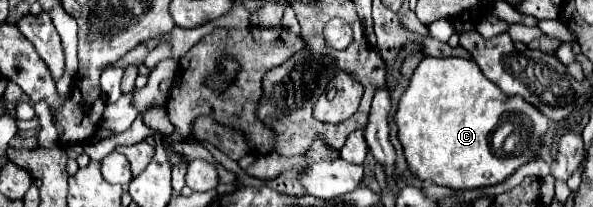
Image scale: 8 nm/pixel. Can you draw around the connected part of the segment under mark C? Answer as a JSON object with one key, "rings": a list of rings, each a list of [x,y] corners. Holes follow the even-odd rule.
{"rings":[[[425,57],[411,77],[395,117],[399,125],[399,141],[405,149],[411,173],[421,181],[429,179],[451,189],[479,189],[503,183],[513,171],[537,157],[543,145],[543,135],[551,125],[551,121],[535,105],[529,105],[523,97],[507,97],[499,85],[481,73],[473,59],[461,57]],[[505,123],[509,123],[513,131],[503,145],[493,147],[493,133]]]}

